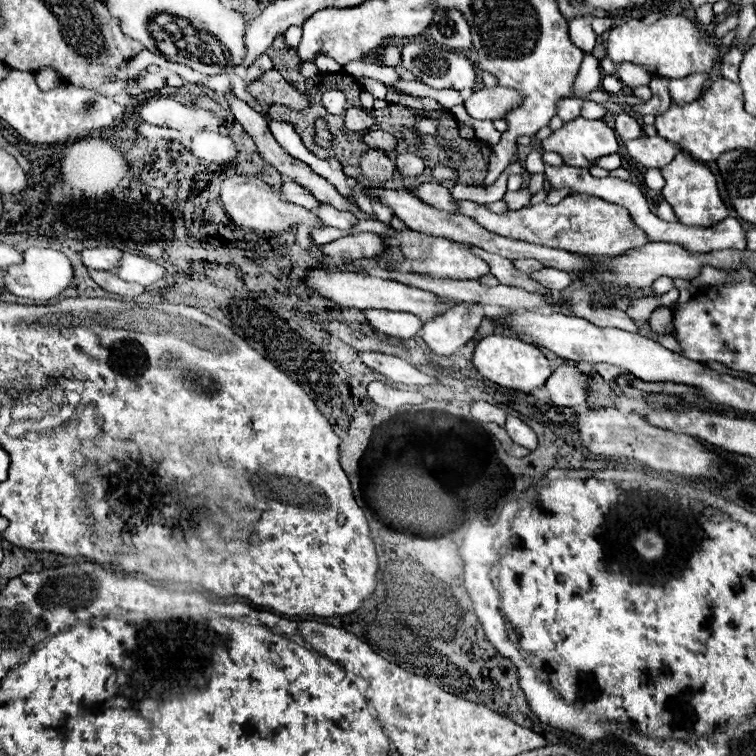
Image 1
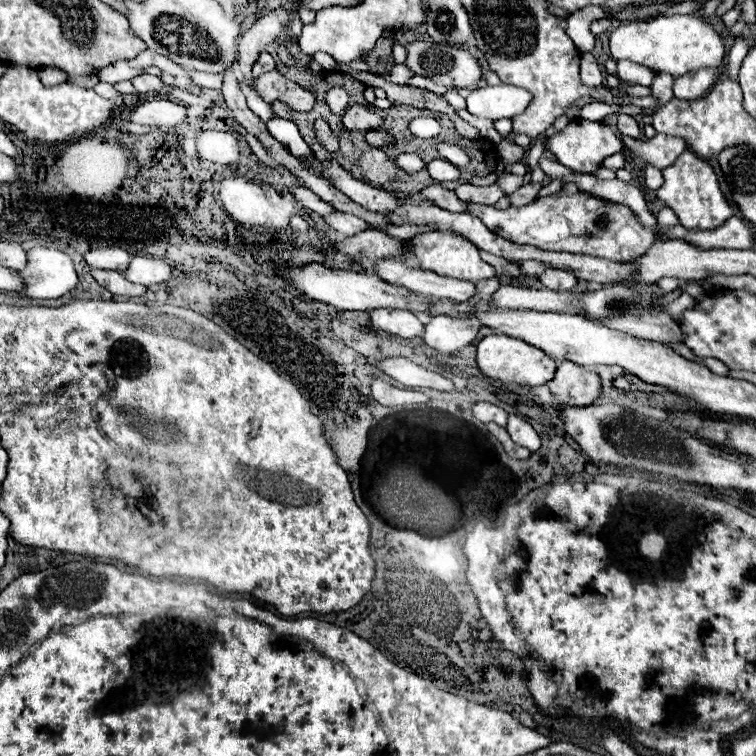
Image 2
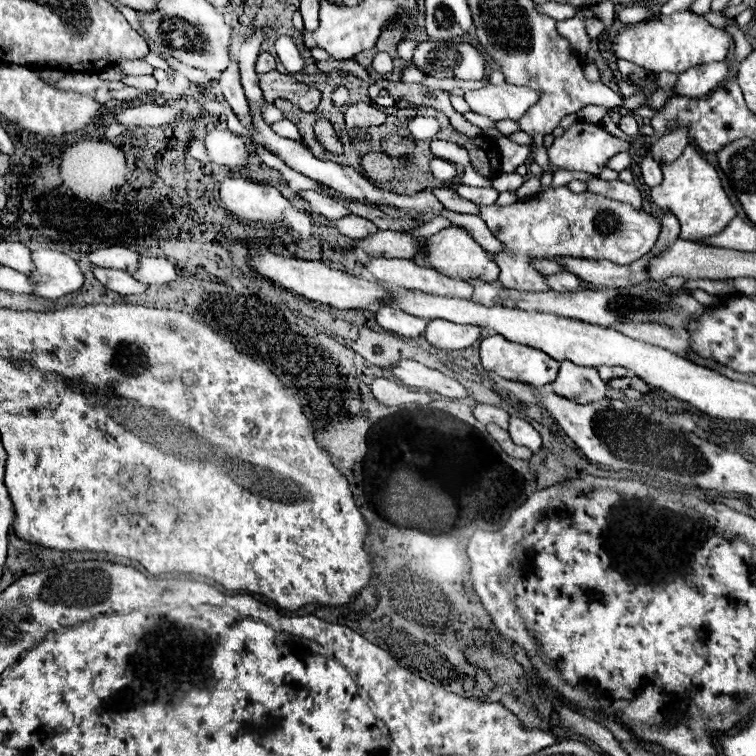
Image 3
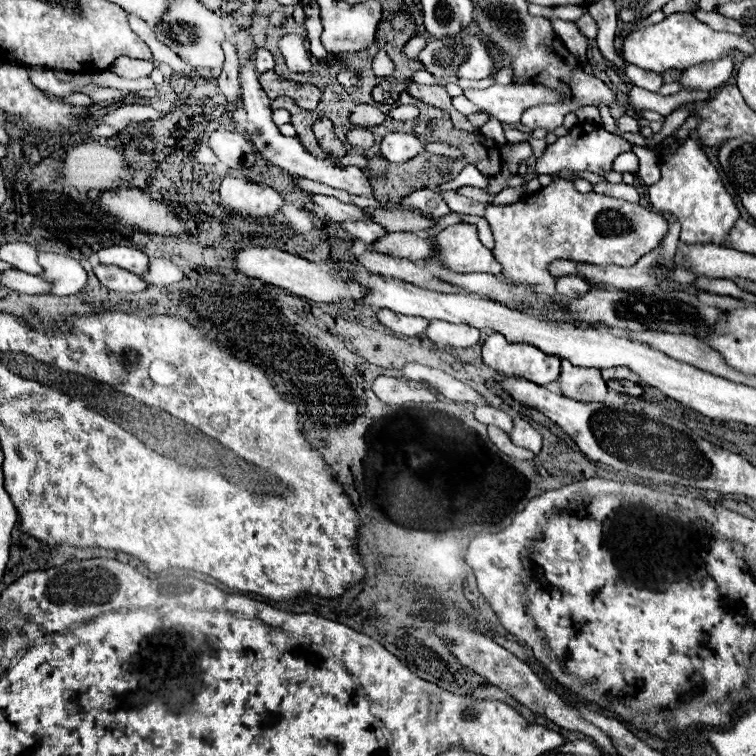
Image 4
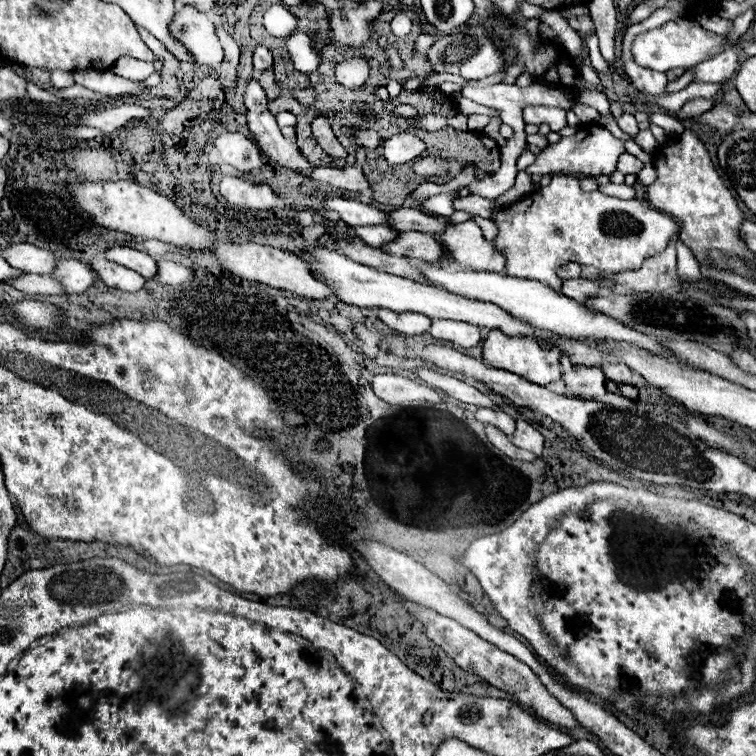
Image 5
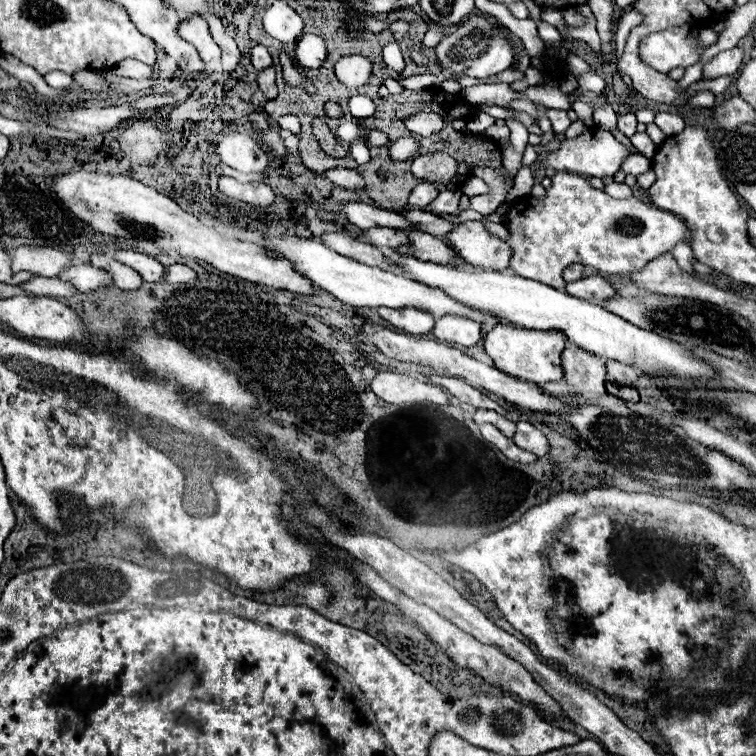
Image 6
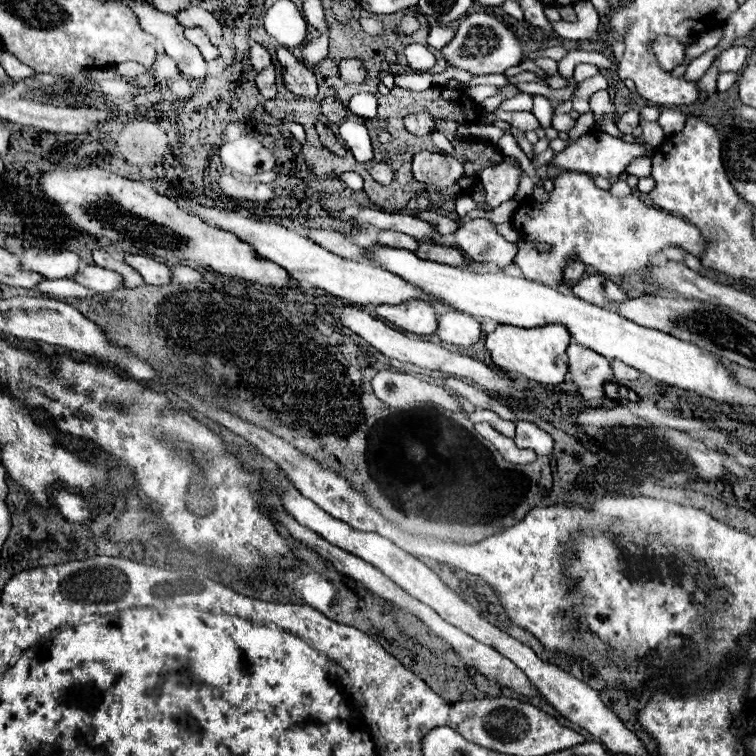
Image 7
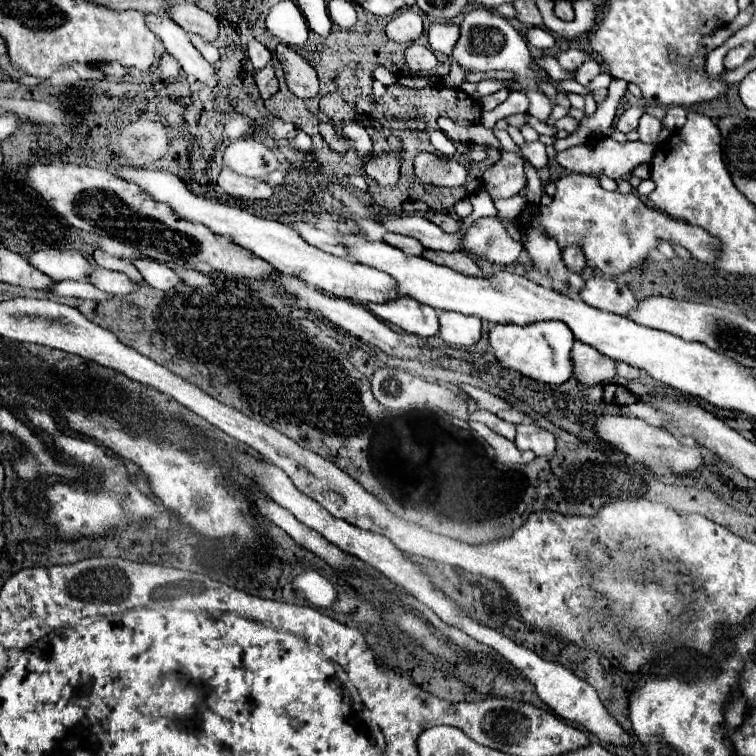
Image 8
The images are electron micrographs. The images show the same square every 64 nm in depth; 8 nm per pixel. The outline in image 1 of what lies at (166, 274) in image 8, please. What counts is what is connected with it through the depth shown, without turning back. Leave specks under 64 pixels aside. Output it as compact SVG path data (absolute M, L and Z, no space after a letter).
M90 248L82 250L82 262L90 270L116 270L124 252L118 248Z

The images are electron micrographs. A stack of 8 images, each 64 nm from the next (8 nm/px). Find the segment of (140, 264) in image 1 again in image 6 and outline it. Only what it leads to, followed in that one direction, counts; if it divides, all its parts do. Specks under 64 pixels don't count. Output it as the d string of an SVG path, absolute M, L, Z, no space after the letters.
M172 264L172 266L166 266L166 282L170 284L184 284L184 282L194 282L198 276L192 268L184 266L184 264Z

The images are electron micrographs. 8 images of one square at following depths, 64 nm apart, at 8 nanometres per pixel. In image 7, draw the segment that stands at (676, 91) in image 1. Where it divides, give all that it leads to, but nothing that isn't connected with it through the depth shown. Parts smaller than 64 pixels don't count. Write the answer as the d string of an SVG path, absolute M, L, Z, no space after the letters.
M732 46L720 54L716 60L716 66L720 72L738 72L744 68L748 58L748 48L746 46Z

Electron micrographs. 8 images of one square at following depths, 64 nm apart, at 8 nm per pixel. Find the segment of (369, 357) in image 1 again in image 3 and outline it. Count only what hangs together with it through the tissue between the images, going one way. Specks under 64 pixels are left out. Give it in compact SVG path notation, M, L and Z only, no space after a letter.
M400 360L396 366L392 366L392 372L406 386L432 390L448 398L470 398L470 392L458 380L442 374L440 370L422 366L414 360Z

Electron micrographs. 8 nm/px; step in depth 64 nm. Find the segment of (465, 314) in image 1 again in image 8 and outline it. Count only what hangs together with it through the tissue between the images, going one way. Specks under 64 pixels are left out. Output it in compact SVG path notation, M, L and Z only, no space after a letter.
M446 310L440 312L440 336L444 342L472 346L480 340L480 334L482 334L480 318Z

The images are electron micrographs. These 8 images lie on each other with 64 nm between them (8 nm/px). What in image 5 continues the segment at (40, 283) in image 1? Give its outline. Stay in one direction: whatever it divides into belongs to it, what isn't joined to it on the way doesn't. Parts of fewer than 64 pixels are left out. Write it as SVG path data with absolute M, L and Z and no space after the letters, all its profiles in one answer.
M62 258L52 278L58 280L68 294L78 294L78 292L86 292L96 282L98 274L78 260Z

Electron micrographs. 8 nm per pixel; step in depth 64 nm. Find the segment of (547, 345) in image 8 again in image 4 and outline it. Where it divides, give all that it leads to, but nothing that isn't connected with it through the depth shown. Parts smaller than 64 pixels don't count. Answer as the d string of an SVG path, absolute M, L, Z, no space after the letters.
M494 332L482 344L482 360L496 372L508 376L522 376L534 384L548 384L560 376L560 358L544 354L532 344L508 342L502 334Z

